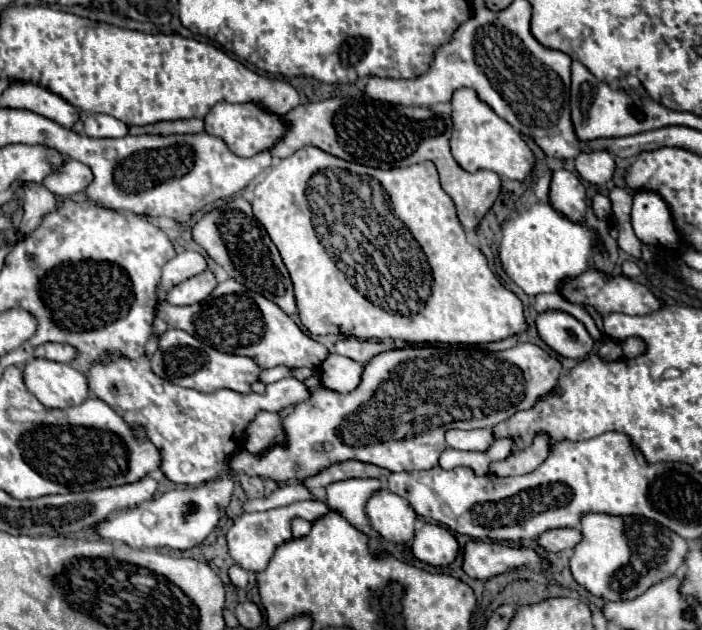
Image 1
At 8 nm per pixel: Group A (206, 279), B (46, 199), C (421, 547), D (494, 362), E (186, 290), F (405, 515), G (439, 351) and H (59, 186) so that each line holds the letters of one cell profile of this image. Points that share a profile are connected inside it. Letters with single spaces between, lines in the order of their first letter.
A E
B
C
D G
F
H

